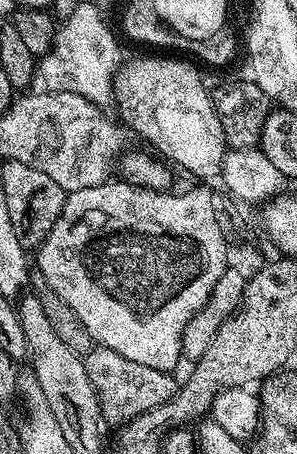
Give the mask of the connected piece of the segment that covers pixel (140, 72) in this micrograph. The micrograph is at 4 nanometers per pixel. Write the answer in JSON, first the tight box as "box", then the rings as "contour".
{"box":[113,55,227,178],"contour":[[[150,55],[154,57],[134,57],[119,65],[114,74],[113,104],[118,104],[117,116],[121,124],[131,134],[139,133],[155,154],[161,155],[171,166],[179,165],[186,173],[194,177],[217,178],[222,171],[227,143],[220,119],[214,110],[214,98],[211,90],[206,90],[202,77],[178,55]]]}

